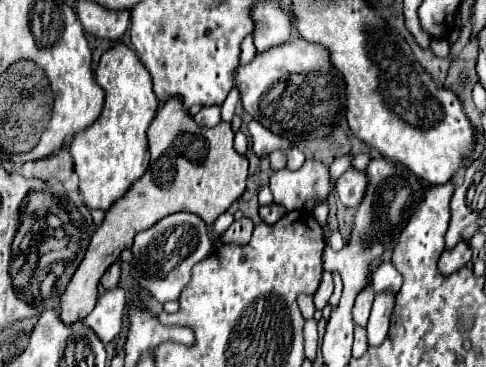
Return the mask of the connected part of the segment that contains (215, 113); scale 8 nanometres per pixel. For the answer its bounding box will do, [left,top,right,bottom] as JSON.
[195,107,221,127]

